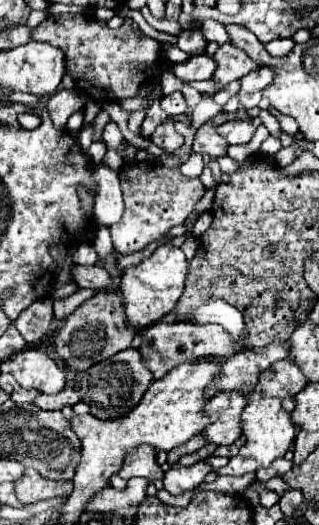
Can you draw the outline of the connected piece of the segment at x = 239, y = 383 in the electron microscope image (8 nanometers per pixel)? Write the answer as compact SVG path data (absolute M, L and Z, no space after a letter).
M272 343L264 349L250 349L240 351L232 361L222 365L220 375L208 385L208 393L204 397L212 397L222 391L238 391L238 393L250 393L256 387L256 379L268 365L272 365L278 359L284 359L288 355L290 343Z

